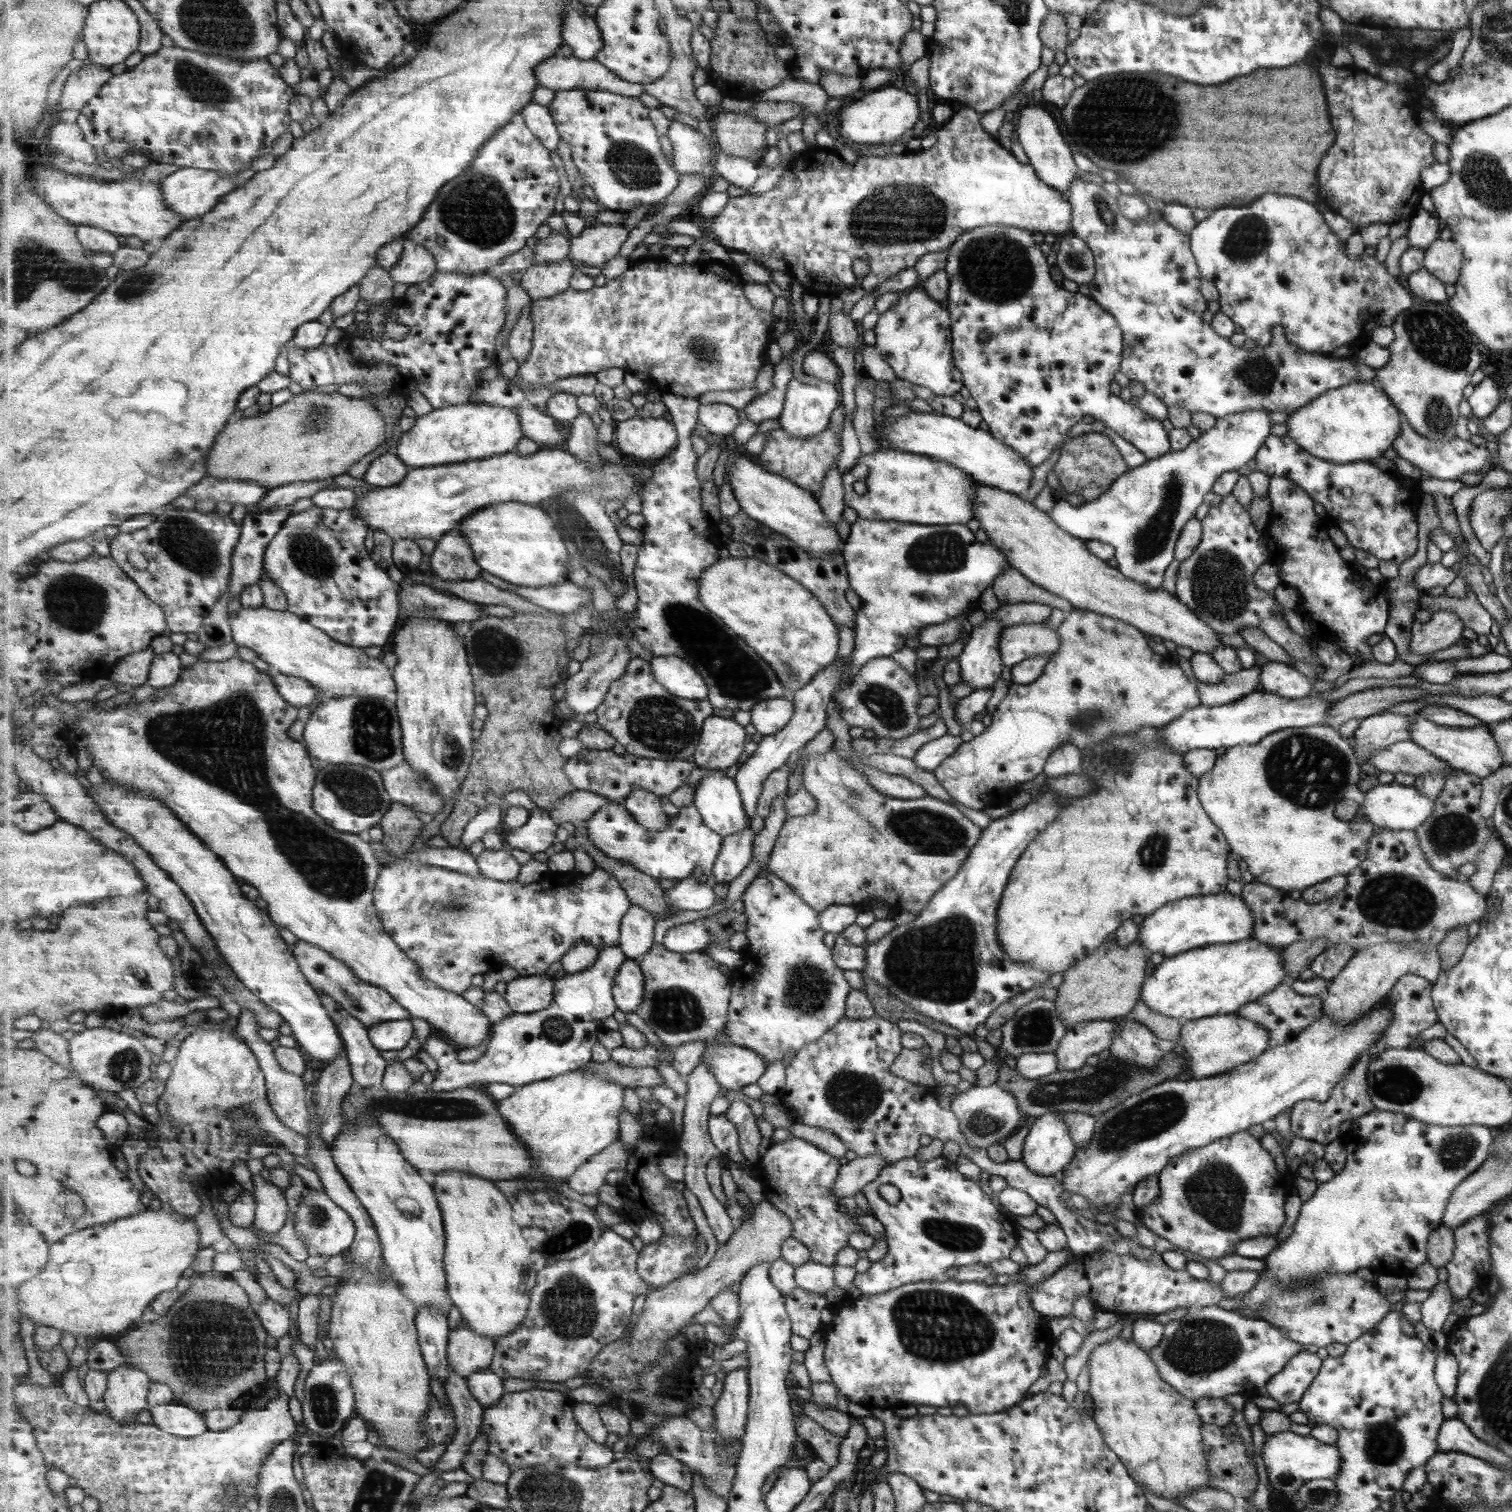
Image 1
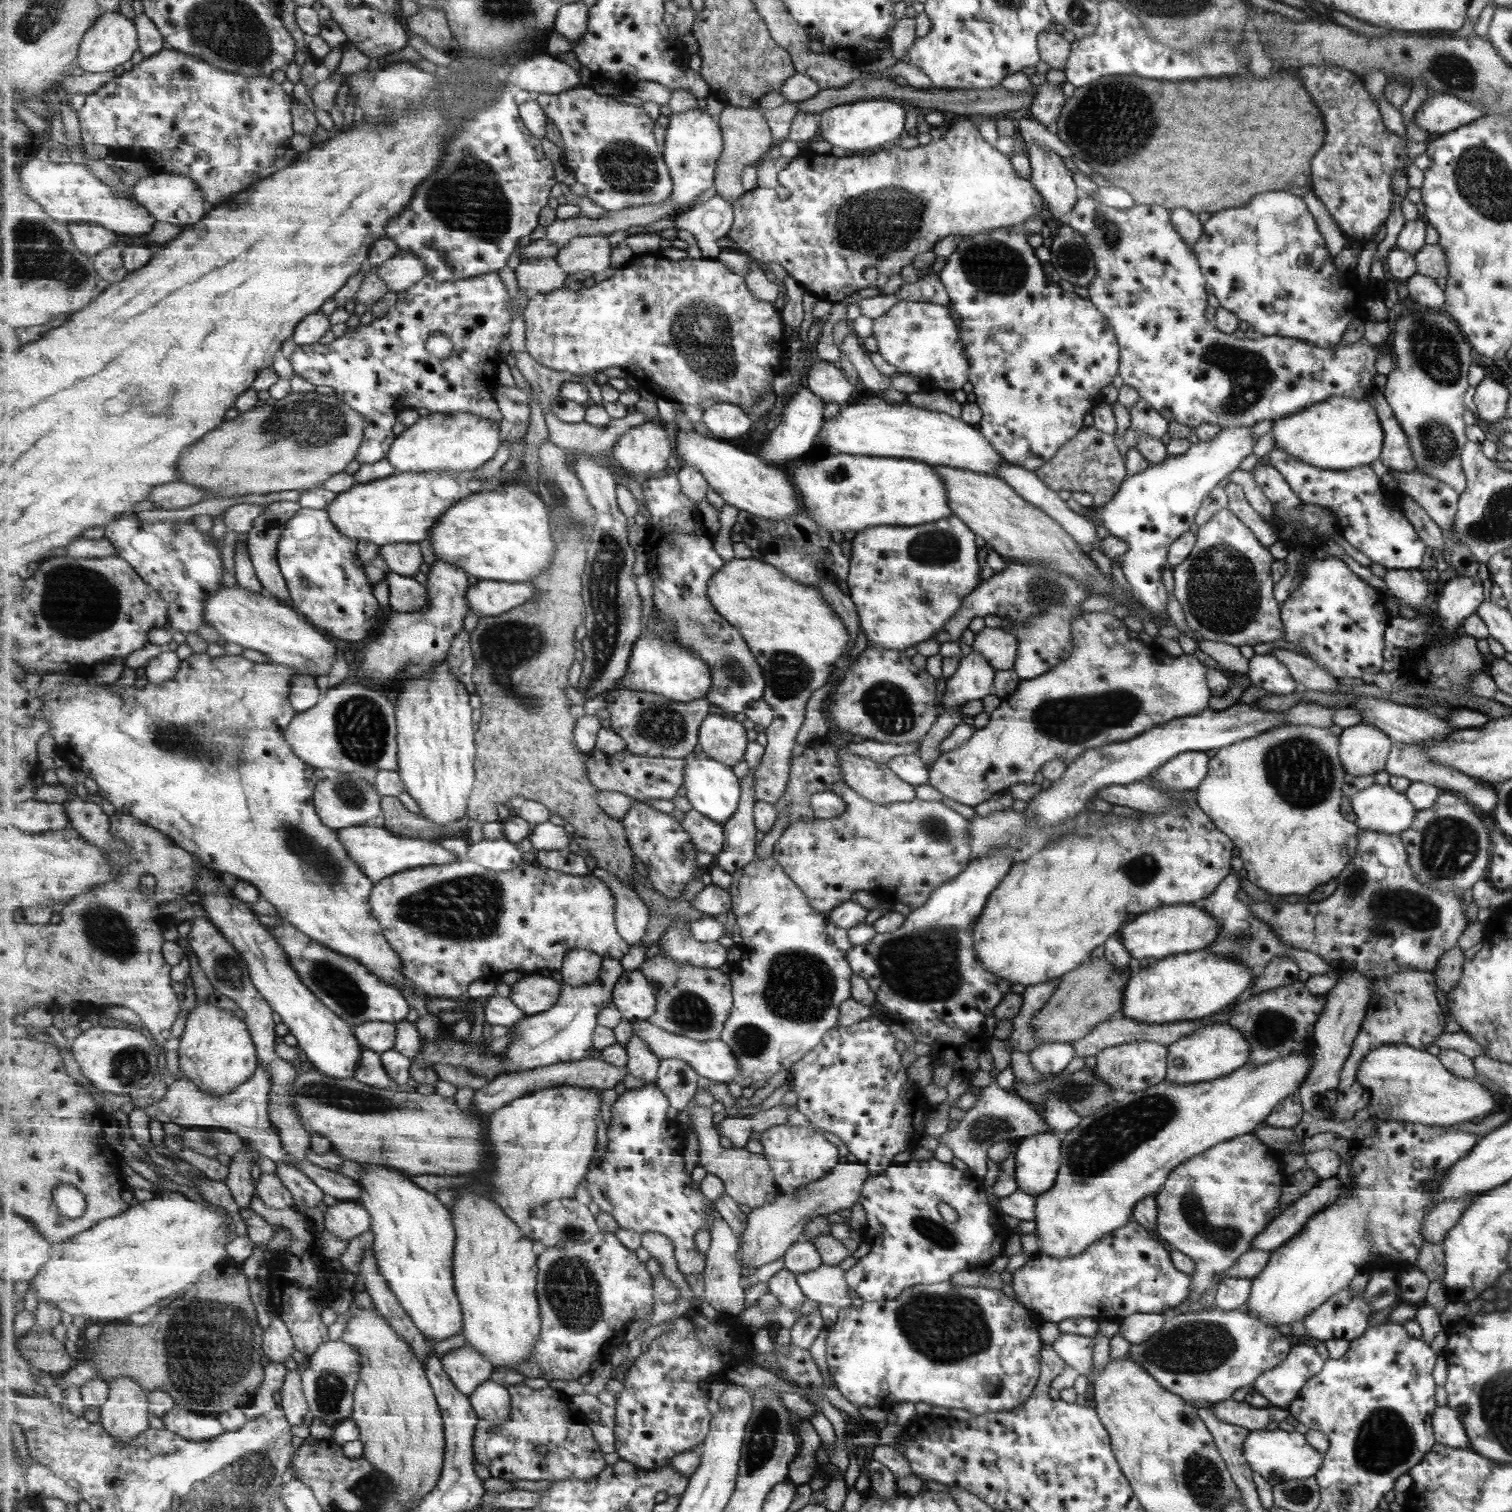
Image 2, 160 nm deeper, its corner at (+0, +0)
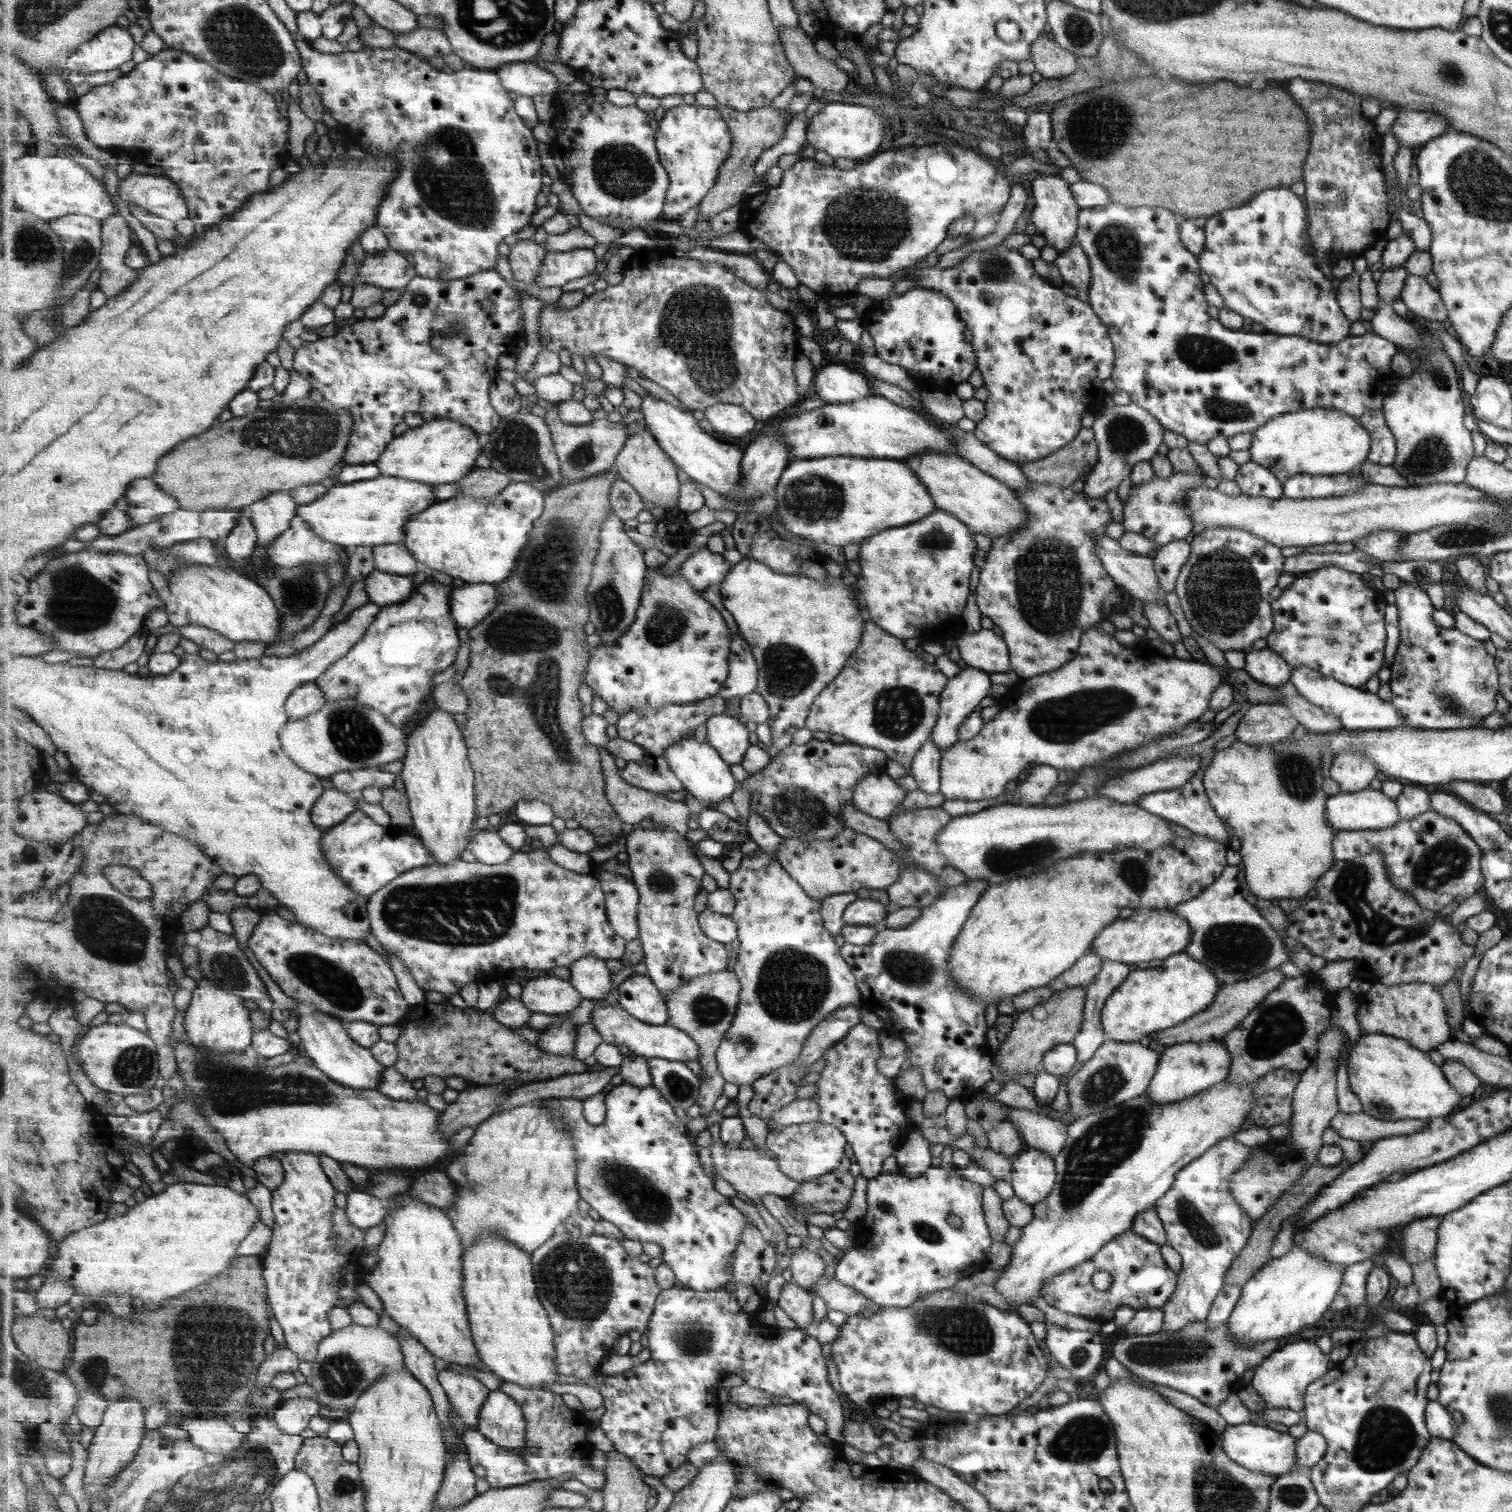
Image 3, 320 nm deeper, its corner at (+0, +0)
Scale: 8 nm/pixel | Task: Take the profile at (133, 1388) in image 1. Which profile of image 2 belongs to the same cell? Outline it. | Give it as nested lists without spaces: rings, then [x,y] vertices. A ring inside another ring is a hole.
[[[129,1377],[115,1378],[110,1398],[101,1407],[102,1427],[119,1442],[134,1441],[150,1429],[148,1392]]]

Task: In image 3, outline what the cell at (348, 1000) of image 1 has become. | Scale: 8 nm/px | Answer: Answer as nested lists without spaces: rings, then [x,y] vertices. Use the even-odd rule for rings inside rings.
[[[269,909],[263,911],[248,946],[284,994],[317,1006],[319,1010],[326,1011],[346,1024],[362,1020],[377,1026],[395,1025],[410,1012],[411,1004],[406,1001],[390,962],[381,958],[367,943],[325,936],[299,922],[285,920],[283,916],[276,914],[275,910]]]

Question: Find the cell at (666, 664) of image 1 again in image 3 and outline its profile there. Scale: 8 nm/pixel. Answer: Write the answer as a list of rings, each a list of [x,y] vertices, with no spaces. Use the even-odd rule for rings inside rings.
[[[657,567],[656,569],[650,570],[650,573],[646,578],[641,604],[637,609],[633,624],[630,624],[628,629],[614,643],[611,643],[610,645],[600,643],[596,647],[595,652],[590,658],[590,665],[588,666],[586,674],[586,683],[619,715],[627,714],[630,710],[637,710],[644,706],[665,707],[671,704],[686,705],[698,703],[699,701],[720,694],[723,689],[723,683],[730,677],[731,642],[733,642],[733,636],[731,636],[731,630],[729,630],[727,622],[725,622],[725,617],[721,616],[719,610],[703,596],[703,593],[700,593],[699,590],[688,581],[688,578],[682,575],[681,568],[674,572],[673,575],[667,575],[663,570],[660,570],[660,568]]]

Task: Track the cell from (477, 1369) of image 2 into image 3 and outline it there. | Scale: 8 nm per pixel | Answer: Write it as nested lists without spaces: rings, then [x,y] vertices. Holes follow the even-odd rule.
[[[443,1369],[439,1373],[440,1384],[445,1388],[456,1415],[461,1420],[464,1420],[463,1424],[466,1430],[478,1430],[481,1409],[486,1403],[487,1397],[490,1396],[491,1390],[483,1382],[479,1382],[477,1378],[446,1371],[446,1369]]]

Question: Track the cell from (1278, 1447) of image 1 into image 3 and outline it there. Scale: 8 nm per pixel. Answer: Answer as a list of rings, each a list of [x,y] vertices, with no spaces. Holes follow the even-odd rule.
[[[1241,1423],[1227,1425],[1219,1436],[1222,1449],[1239,1466],[1255,1472],[1281,1476],[1293,1469],[1294,1462],[1297,1461],[1295,1453],[1295,1438],[1255,1423]]]

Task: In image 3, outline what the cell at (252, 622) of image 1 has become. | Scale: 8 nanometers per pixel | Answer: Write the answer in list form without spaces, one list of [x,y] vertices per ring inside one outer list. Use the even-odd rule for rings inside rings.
[[[183,566],[183,570],[175,570],[168,578],[168,588],[169,600],[164,607],[174,626],[206,626],[235,642],[259,641],[268,646],[278,642],[283,613],[275,606],[266,587],[245,577],[236,569],[223,572],[212,566]]]

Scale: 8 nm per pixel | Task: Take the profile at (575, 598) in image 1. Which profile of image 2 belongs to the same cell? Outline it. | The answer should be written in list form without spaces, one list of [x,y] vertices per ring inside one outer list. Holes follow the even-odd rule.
[[[495,580],[478,581],[468,588],[468,606],[476,612],[479,620],[499,616],[513,610],[513,607],[534,599],[541,590],[536,590],[529,582],[508,583]]]

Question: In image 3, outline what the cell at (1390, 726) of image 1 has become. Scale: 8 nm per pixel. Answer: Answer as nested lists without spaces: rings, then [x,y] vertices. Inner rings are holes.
[[[1344,750],[1338,754],[1335,759],[1331,760],[1329,770],[1330,779],[1337,782],[1341,793],[1351,793],[1353,791],[1363,791],[1369,787],[1369,782],[1379,773],[1377,767],[1371,760],[1365,759],[1362,754],[1355,754],[1353,750]]]

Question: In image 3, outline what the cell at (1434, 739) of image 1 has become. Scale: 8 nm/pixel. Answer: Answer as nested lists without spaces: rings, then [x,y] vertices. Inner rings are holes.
[[[1306,666],[1291,669],[1289,680],[1297,692],[1313,706],[1323,712],[1333,715],[1340,724],[1341,729],[1348,731],[1393,729],[1404,725],[1402,715],[1394,709],[1390,702],[1383,702],[1376,694],[1347,686],[1337,679],[1319,674],[1319,671],[1309,670]]]

